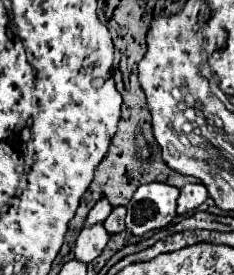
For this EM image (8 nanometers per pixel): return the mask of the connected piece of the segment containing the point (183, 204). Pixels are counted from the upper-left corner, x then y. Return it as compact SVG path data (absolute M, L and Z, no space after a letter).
M192 183L192 185L184 185L180 189L180 197L178 197L178 215L190 213L194 209L198 209L204 201L208 199L208 191L204 189L202 183Z

